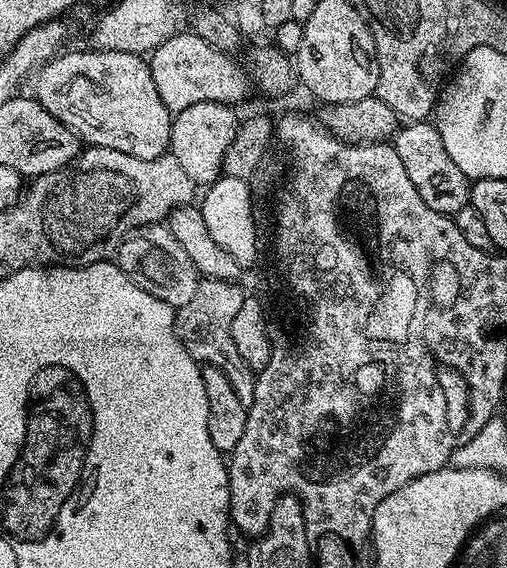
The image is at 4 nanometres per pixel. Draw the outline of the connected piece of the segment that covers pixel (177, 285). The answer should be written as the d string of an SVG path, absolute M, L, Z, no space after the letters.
M166 222L149 223L144 227L135 227L123 238L117 252L119 268L124 271L145 293L161 297L173 308L184 307L197 293L200 281L199 271L193 265L189 253L179 244L177 237L168 229Z

